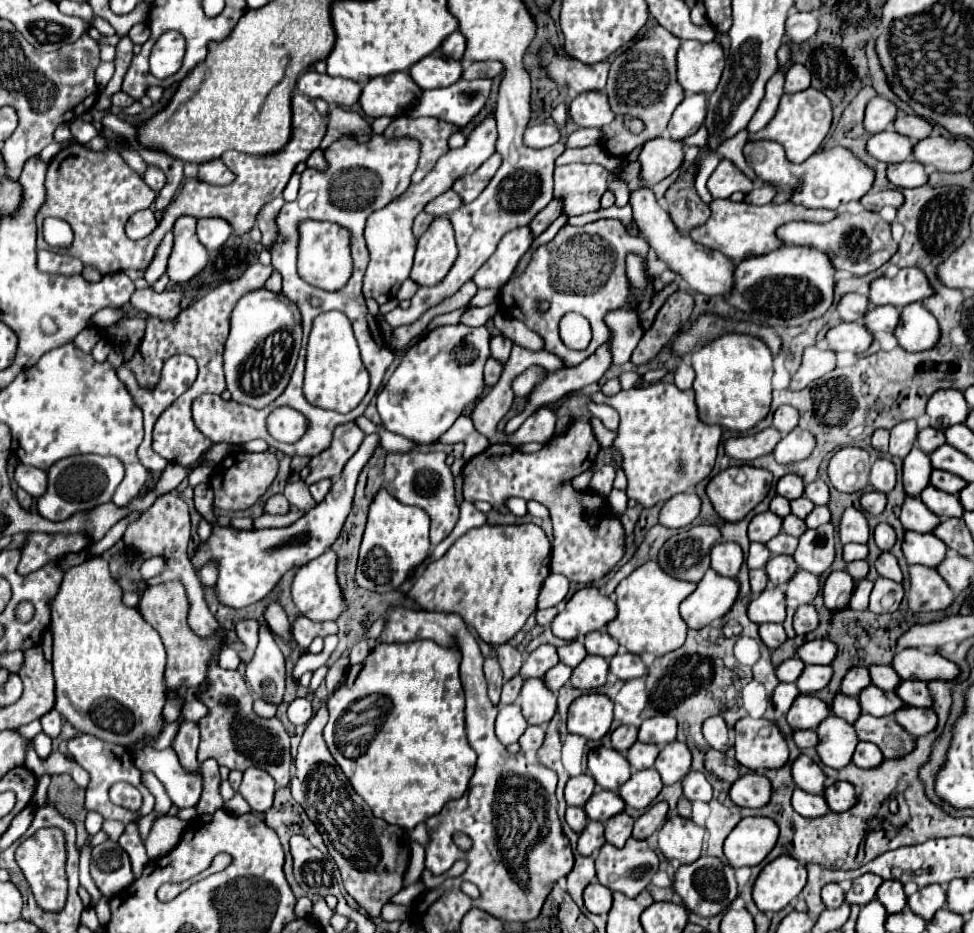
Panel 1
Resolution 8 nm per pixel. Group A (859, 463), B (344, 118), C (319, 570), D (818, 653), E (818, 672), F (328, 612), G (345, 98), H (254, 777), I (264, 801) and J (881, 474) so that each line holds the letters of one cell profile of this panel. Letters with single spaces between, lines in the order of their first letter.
A
B
C F
D
E
G
H I
J

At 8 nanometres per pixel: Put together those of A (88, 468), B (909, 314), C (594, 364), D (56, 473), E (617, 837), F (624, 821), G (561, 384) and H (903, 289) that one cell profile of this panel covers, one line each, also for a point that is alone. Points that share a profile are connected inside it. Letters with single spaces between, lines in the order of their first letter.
A D
B
C G
E F
H

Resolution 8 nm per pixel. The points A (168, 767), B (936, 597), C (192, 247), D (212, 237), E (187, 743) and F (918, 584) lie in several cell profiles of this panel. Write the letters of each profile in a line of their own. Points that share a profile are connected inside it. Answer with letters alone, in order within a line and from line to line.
A
B F
C
D
E

